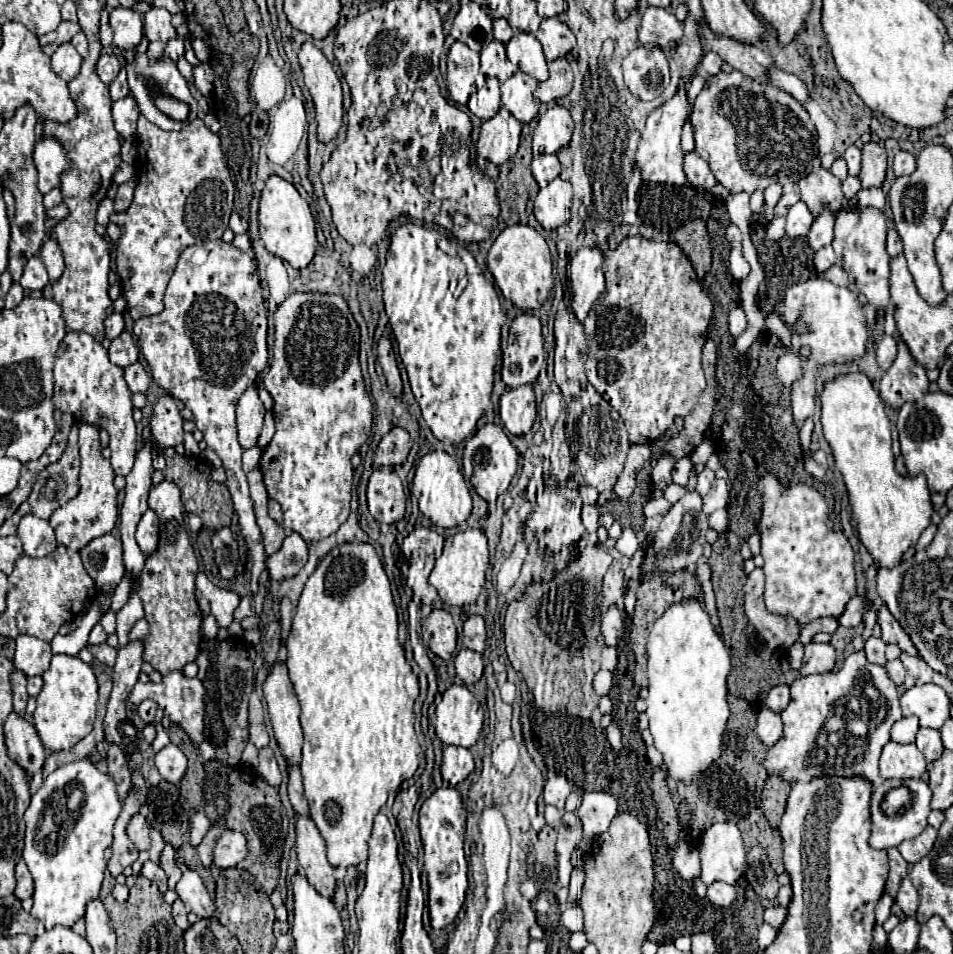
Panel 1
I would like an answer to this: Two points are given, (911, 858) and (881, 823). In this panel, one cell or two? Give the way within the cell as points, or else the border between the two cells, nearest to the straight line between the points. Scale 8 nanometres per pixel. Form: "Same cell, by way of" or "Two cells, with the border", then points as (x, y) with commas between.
Two cells, with the border (897, 847), (900, 846), (900, 844), (904, 840), (912, 839), (916, 836), (919, 836), (924, 831), (924, 828), (927, 828), (929, 825)

